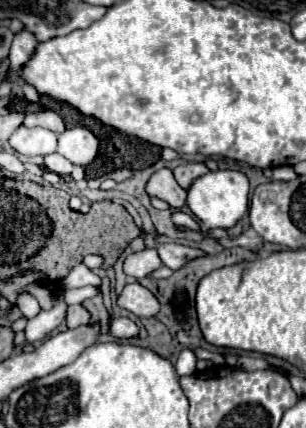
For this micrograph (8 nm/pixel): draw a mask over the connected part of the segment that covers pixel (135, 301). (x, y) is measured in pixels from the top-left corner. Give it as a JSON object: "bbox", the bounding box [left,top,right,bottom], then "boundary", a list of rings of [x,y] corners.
{"bbox":[117,282,159,318],"boundary":[[[139,282],[135,284],[127,284],[119,296],[117,302],[121,308],[127,308],[129,312],[133,312],[139,318],[151,318],[159,312],[159,302],[157,298],[143,288]]]}

